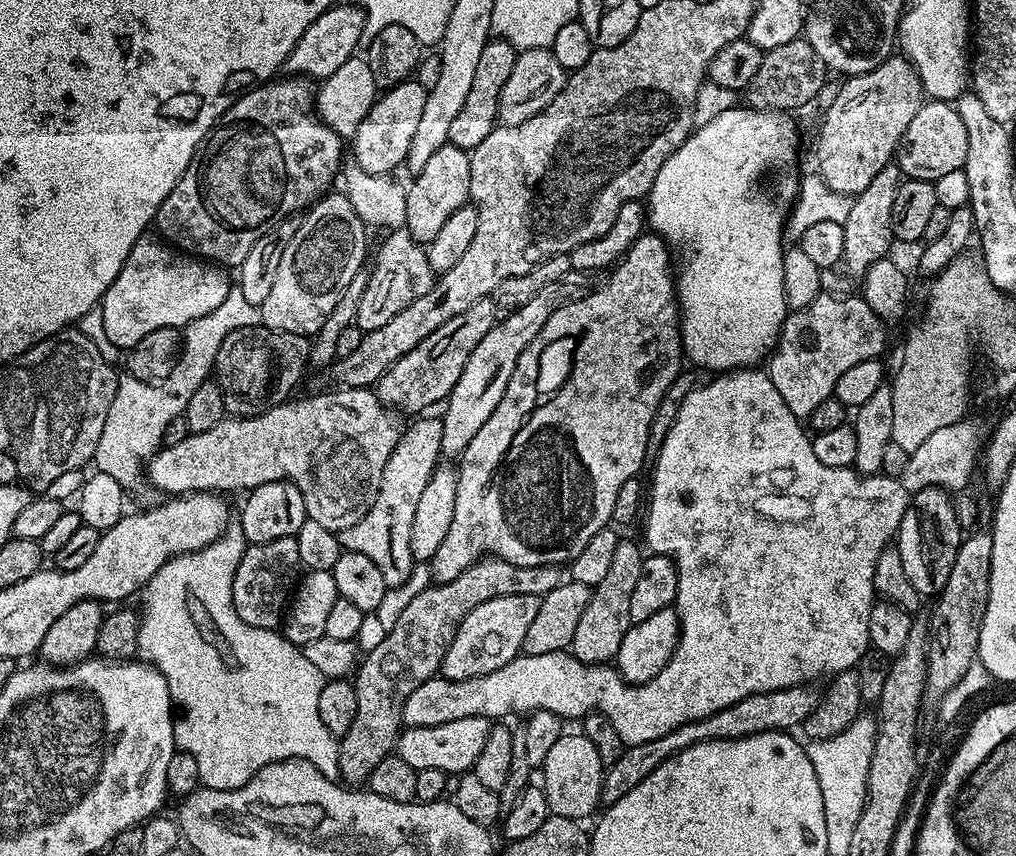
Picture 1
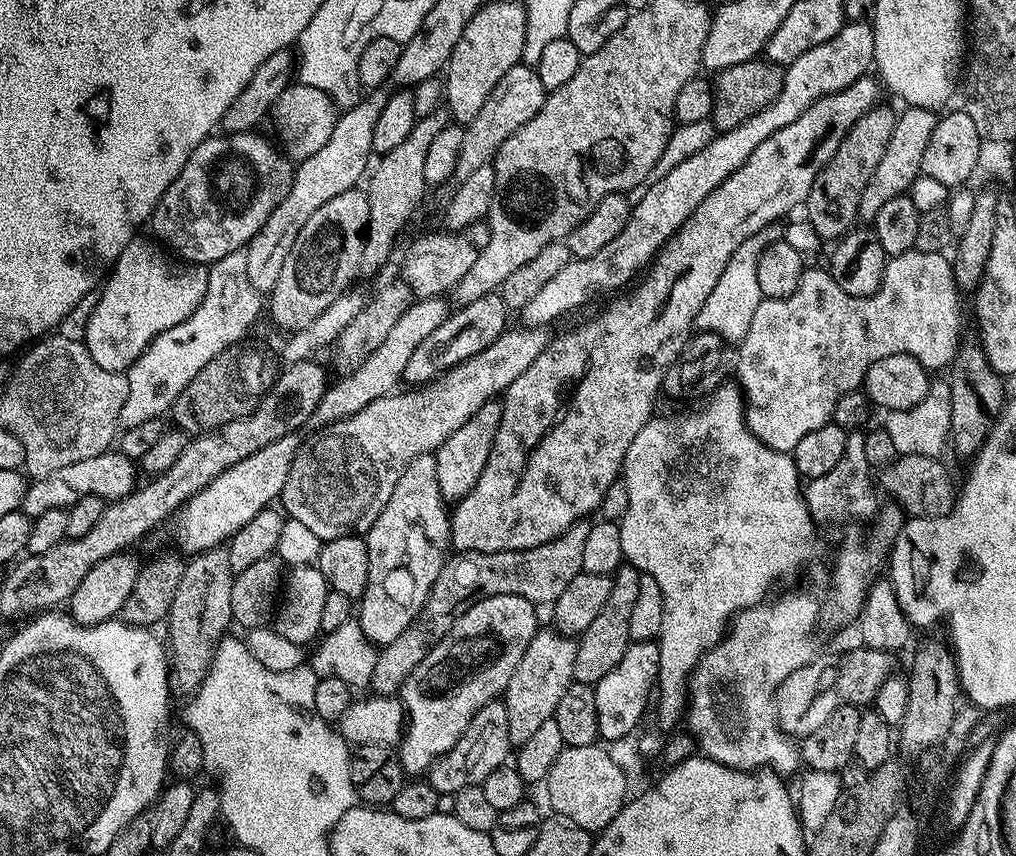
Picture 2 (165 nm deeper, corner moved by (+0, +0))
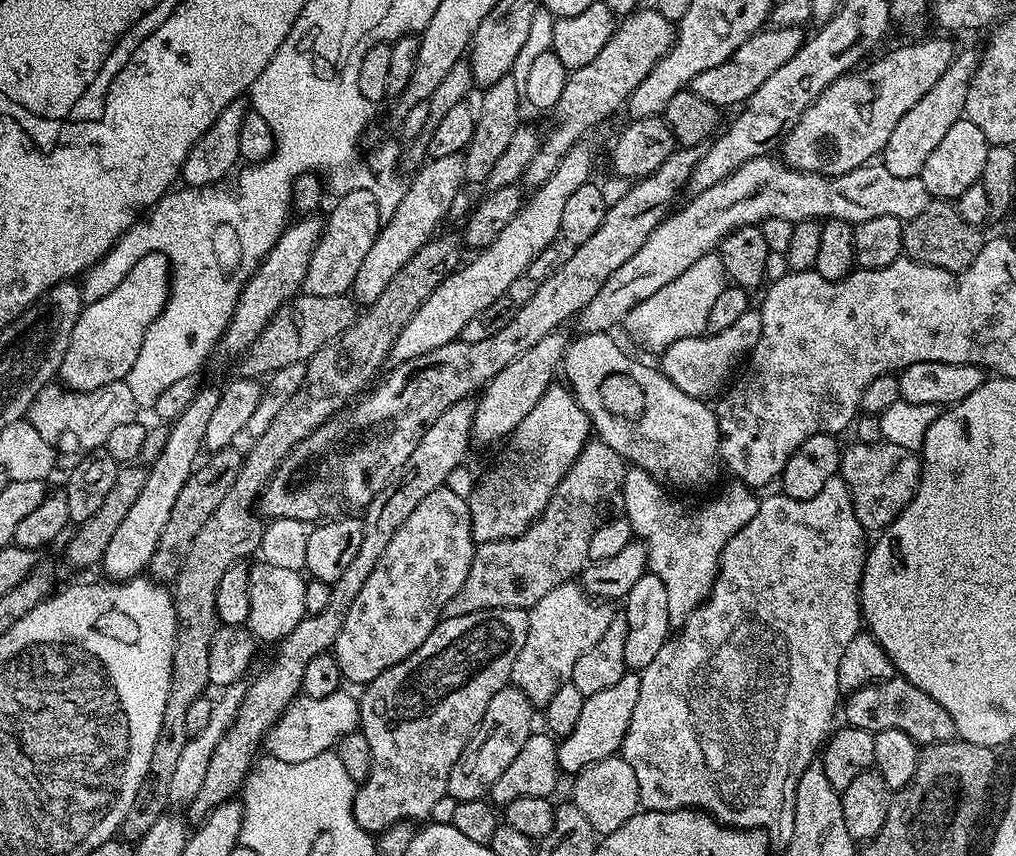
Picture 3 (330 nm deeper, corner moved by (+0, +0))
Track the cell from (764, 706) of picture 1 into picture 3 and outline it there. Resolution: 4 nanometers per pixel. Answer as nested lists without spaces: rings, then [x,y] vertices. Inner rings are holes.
[[[895,674],[889,680],[879,683],[868,683],[846,696],[842,704],[842,716],[853,728],[861,728],[873,734],[882,730],[902,730],[902,734],[910,734],[910,738],[918,746],[927,746],[946,742],[956,736],[954,718],[926,690],[918,690],[914,682]]]

